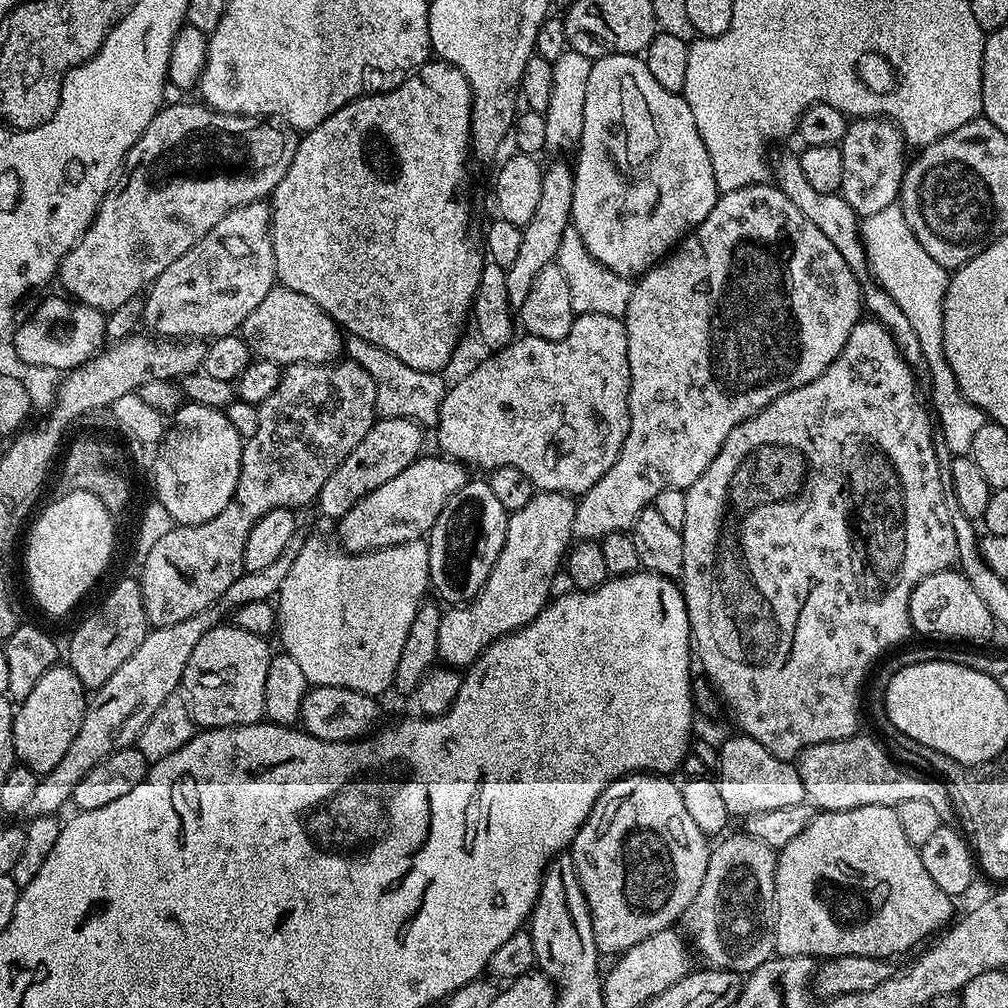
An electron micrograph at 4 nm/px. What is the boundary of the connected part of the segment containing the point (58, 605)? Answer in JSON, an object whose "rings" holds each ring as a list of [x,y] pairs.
{"rings":[[[69,492],[63,493],[64,497],[61,500],[56,500],[40,517],[35,517],[36,525],[32,528],[32,533],[28,536],[28,549],[24,552],[24,572],[28,575],[28,588],[32,591],[32,596],[36,599],[36,604],[44,612],[49,612],[52,616],[64,616],[88,591],[92,588],[92,583],[99,578],[104,572],[104,567],[112,560],[112,543],[116,540],[116,528],[112,525],[114,520],[113,513],[109,512],[106,506],[102,506],[102,502],[98,498],[94,498],[94,494],[89,492]]]}

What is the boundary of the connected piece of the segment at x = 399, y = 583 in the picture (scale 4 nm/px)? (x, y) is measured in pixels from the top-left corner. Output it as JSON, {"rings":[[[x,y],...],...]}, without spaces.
{"rings":[[[305,539],[302,546],[302,554],[298,554],[298,558],[294,562],[294,566],[290,566],[290,574],[286,574],[286,582],[282,582],[278,593],[278,637],[284,645],[283,651],[290,654],[290,658],[294,658],[294,662],[298,662],[298,667],[302,669],[302,674],[306,674],[309,685],[315,686],[342,686],[350,690],[358,690],[364,692],[367,696],[379,697],[380,692],[389,691],[392,688],[392,679],[394,678],[394,670],[398,666],[398,657],[402,655],[402,645],[406,642],[406,634],[410,634],[410,622],[414,622],[414,614],[425,603],[424,596],[430,592],[430,581],[428,579],[428,546],[424,540],[415,540],[414,542],[406,542],[398,546],[390,546],[389,548],[380,548],[376,552],[345,552],[339,547],[327,544],[324,540]]]}

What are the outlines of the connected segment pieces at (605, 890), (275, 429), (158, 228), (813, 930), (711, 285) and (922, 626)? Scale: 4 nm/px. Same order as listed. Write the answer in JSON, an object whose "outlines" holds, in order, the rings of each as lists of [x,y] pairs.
{"outlines":[[[[633,774],[621,776],[613,784],[606,786],[606,790],[602,790],[598,802],[594,802],[594,810],[590,810],[586,822],[580,827],[570,845],[572,865],[576,867],[576,873],[590,910],[590,922],[594,930],[597,953],[612,952],[611,954],[619,954],[625,952],[630,950],[630,946],[638,946],[638,942],[650,938],[650,934],[658,934],[663,928],[673,927],[683,917],[684,911],[690,906],[690,902],[694,902],[694,894],[698,894],[698,886],[702,886],[702,878],[706,878],[709,851],[709,837],[704,836],[702,830],[698,830],[697,824],[691,820],[690,813],[686,810],[686,802],[682,802],[680,784],[677,781],[672,781],[672,778],[664,774]]],[[[340,358],[327,364],[287,365],[281,371],[274,394],[258,406],[258,430],[254,430],[254,438],[244,441],[235,500],[226,502],[226,510],[222,510],[218,518],[210,518],[210,522],[174,526],[162,534],[162,538],[158,538],[148,552],[143,553],[144,565],[140,568],[138,579],[149,625],[152,628],[174,626],[174,622],[182,622],[182,618],[198,614],[198,610],[210,606],[220,597],[230,587],[230,582],[245,575],[246,538],[250,538],[254,522],[258,522],[262,514],[270,514],[270,510],[300,510],[303,504],[311,505],[326,478],[330,478],[346,454],[350,454],[350,450],[366,438],[377,419],[374,380],[354,361]]],[[[203,102],[195,103],[169,103],[161,107],[150,126],[146,126],[142,138],[134,142],[124,157],[112,187],[92,219],[92,225],[60,263],[58,281],[69,297],[97,308],[99,312],[113,312],[122,306],[122,302],[140,296],[162,274],[162,270],[170,266],[170,262],[182,258],[182,254],[186,254],[186,250],[190,250],[190,246],[198,243],[210,229],[218,226],[230,210],[271,197],[278,182],[282,182],[290,162],[294,162],[298,143],[295,131],[283,127],[267,128],[264,125],[267,123],[259,119],[215,112]]],[[[858,806],[845,812],[820,812],[813,815],[794,842],[779,849],[776,858],[775,955],[831,958],[862,954],[897,958],[939,933],[953,919],[952,904],[953,897],[938,890],[934,878],[926,874],[920,849],[902,834],[895,808]]],[[[775,183],[747,184],[738,190],[720,192],[716,197],[714,210],[706,214],[704,221],[692,229],[660,263],[648,269],[632,284],[630,302],[622,319],[630,362],[628,387],[630,426],[626,442],[622,442],[622,450],[614,466],[610,466],[610,470],[606,470],[606,474],[602,474],[602,478],[598,478],[598,482],[594,482],[594,486],[590,486],[590,490],[586,490],[584,495],[576,500],[572,527],[572,534],[576,540],[599,542],[603,536],[611,532],[628,532],[638,514],[655,502],[658,494],[662,494],[662,490],[667,488],[686,490],[691,484],[698,482],[706,466],[710,466],[718,450],[722,450],[726,438],[730,438],[730,430],[734,430],[734,426],[746,422],[754,414],[770,406],[770,402],[774,402],[782,394],[806,386],[814,382],[814,378],[822,375],[826,366],[830,366],[830,362],[834,362],[834,358],[842,354],[842,346],[846,346],[850,330],[854,330],[854,326],[862,319],[862,284],[852,273],[850,266],[846,266],[842,254],[834,250],[834,242],[830,242],[830,238],[826,238],[826,234],[822,234],[822,230],[818,230],[818,226],[814,226],[814,222],[810,222],[810,218],[806,218],[806,214],[802,214],[802,210],[798,210],[798,206],[794,206],[794,202],[790,202],[790,198],[786,198],[786,194],[782,194],[782,190],[777,188]]],[[[943,568],[941,572],[930,574],[914,586],[908,603],[908,613],[913,633],[921,632],[924,636],[945,636],[948,642],[970,642],[988,636],[994,629],[994,621],[990,610],[986,610],[986,602],[978,598],[974,586],[965,578],[963,572],[952,568]]]]}

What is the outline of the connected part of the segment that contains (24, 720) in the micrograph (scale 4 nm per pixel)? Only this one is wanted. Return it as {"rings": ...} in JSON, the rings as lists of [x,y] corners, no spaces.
{"rings":[[[57,666],[46,670],[42,678],[26,694],[24,700],[19,701],[12,718],[12,741],[16,751],[16,759],[23,767],[29,768],[31,772],[43,774],[54,770],[66,750],[70,750],[70,742],[74,742],[74,734],[78,734],[78,726],[82,726],[84,717],[84,706],[86,703],[86,689],[84,683],[74,674],[74,670],[67,666]]]}

